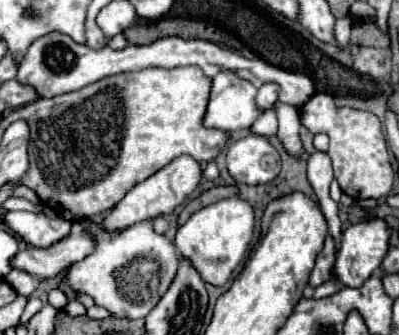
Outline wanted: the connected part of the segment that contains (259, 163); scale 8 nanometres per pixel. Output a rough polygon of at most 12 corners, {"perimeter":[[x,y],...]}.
{"perimeter":[[243,136],[227,150],[229,174],[267,184],[281,170],[263,136]]}

